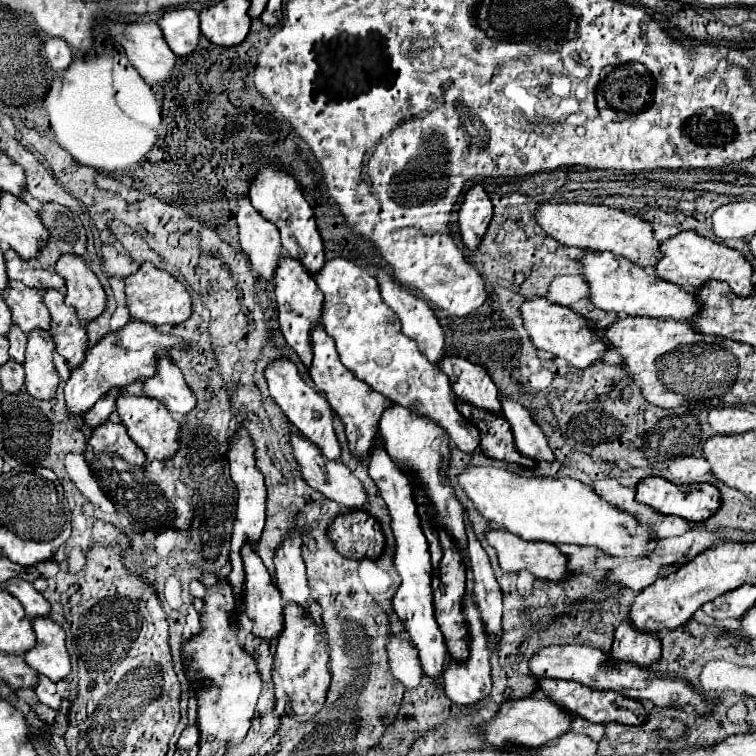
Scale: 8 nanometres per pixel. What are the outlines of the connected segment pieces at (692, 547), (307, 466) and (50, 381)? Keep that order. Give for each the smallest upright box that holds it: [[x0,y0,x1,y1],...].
[[609,529,717,593],[289,433,365,509],[25,331,59,399]]

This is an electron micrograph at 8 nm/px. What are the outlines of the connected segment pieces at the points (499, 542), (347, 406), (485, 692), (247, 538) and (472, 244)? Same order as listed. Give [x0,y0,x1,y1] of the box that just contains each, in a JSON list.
[[485,529,567,581],[309,325,391,459],[443,593,491,705],[227,431,265,595],[457,183,493,249]]

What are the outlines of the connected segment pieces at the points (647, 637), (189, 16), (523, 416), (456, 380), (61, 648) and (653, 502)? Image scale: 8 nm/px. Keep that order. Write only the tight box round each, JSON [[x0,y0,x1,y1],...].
[[609,617,661,667],[159,7,201,57],[503,399,555,461],[439,357,501,415],[25,617,71,681],[637,477,719,521]]

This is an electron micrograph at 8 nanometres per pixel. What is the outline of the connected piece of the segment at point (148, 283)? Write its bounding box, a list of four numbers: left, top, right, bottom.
[125,263,191,325]

